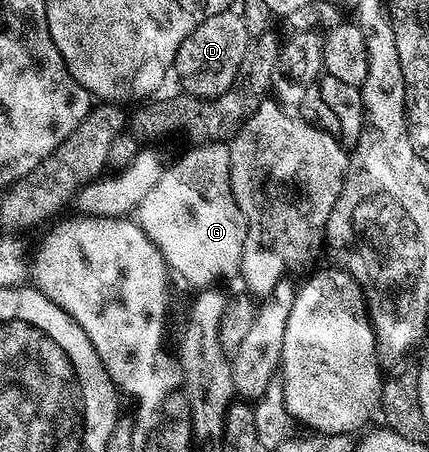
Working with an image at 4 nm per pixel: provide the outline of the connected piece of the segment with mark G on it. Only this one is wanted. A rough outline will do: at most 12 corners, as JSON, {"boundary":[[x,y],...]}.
{"boundary":[[228,142],[162,170],[135,219],[193,288],[240,276]]}

